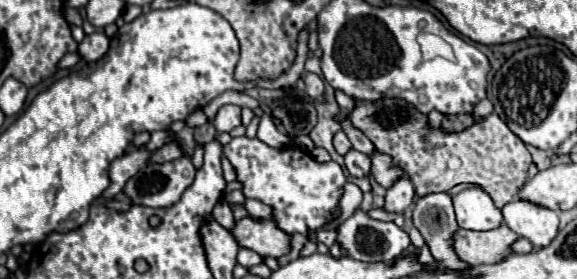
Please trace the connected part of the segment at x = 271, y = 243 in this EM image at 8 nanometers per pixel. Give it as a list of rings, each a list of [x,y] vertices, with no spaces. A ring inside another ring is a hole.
[[[245,217],[231,231],[241,247],[253,249],[261,257],[283,257],[291,251],[291,235],[277,227],[275,221]]]

